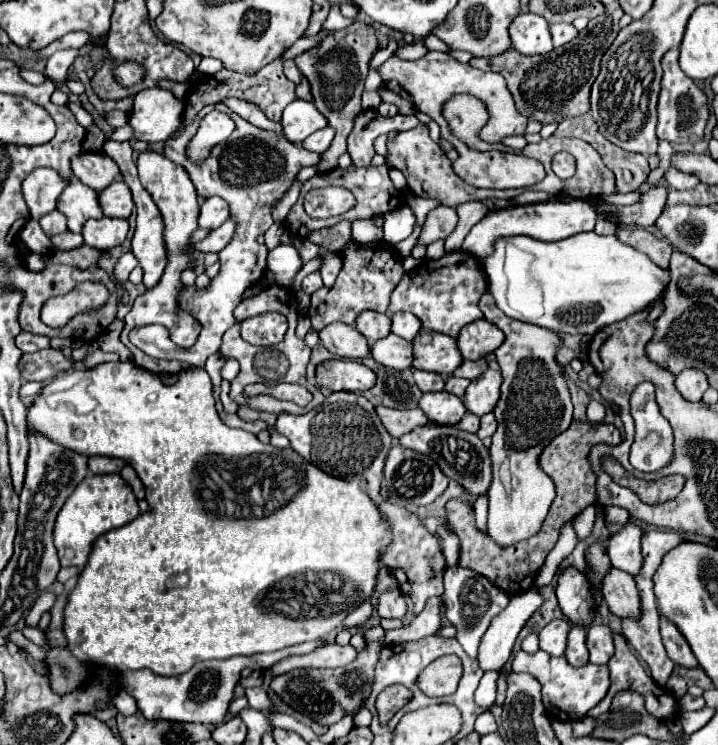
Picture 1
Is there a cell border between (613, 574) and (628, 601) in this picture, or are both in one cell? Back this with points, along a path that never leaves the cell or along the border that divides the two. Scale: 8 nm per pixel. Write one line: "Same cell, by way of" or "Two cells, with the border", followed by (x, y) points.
Same cell, by way of (626, 600)

